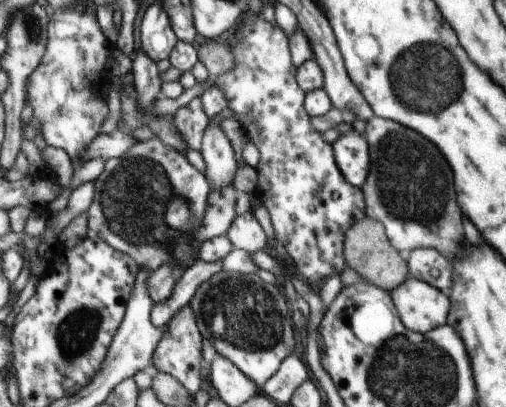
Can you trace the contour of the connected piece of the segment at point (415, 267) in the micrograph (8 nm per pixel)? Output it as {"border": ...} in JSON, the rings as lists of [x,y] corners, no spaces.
{"border":[[[418,248],[409,253],[408,265],[411,266],[412,277],[422,278],[429,285],[450,295],[450,273],[452,265],[450,258],[444,257],[433,248]]]}

